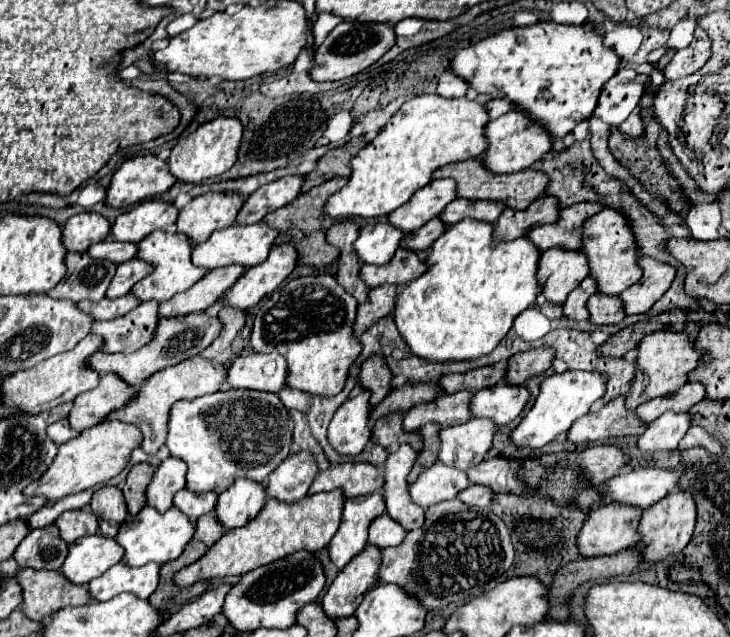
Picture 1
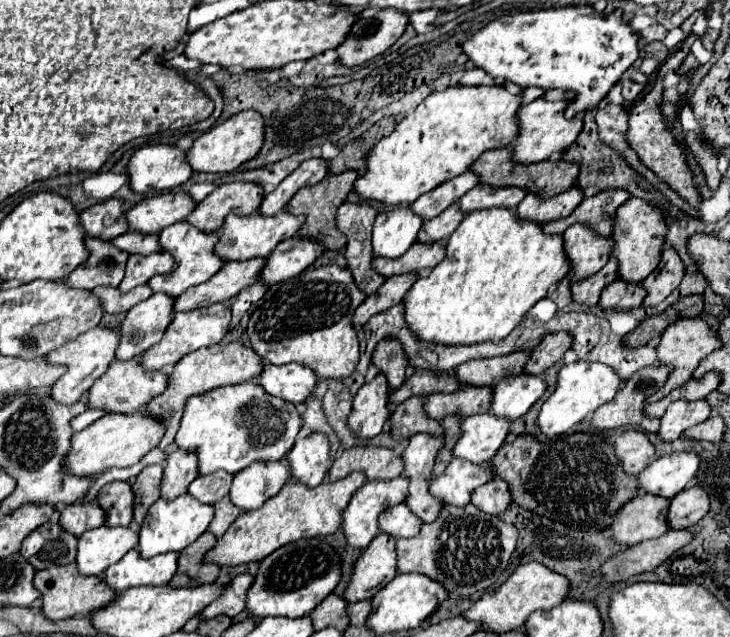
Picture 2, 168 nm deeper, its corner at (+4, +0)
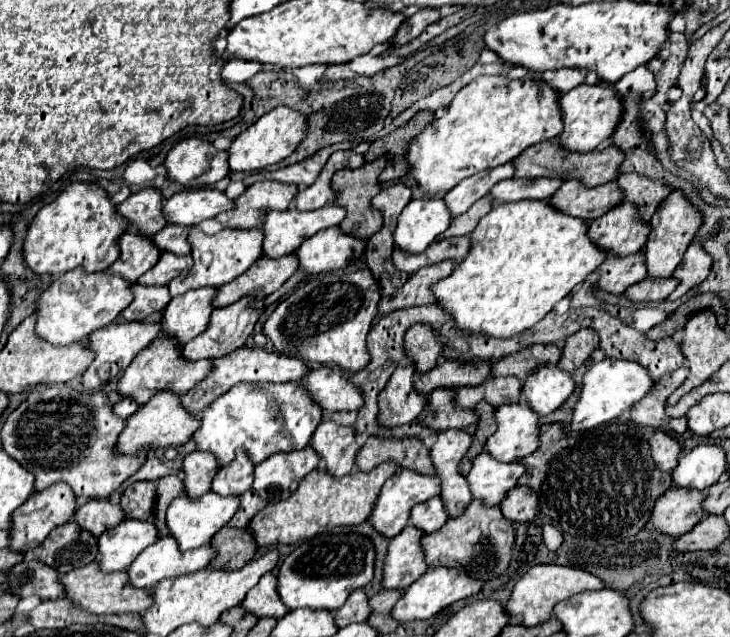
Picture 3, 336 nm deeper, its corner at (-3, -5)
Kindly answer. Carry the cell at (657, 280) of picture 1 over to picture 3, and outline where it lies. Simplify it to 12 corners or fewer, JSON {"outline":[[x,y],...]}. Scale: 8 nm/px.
{"outline":[[697,242],[673,274],[677,300],[709,276],[713,258]]}

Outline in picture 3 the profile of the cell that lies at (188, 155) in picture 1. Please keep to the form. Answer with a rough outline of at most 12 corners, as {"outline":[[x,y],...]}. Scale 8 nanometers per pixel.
{"outline":[[277,106],[229,148],[233,172],[279,164],[305,140],[307,116]]}

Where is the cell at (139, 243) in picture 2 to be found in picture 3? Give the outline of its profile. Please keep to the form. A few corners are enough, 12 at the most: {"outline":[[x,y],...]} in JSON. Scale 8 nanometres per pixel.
{"outline":[[165,226],[153,236],[165,252],[191,254],[189,226]]}

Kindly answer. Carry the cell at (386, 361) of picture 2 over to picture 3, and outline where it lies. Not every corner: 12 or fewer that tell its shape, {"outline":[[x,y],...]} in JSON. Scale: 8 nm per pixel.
{"outline":[[429,324],[405,334],[407,356],[419,372],[443,356],[443,342]]}

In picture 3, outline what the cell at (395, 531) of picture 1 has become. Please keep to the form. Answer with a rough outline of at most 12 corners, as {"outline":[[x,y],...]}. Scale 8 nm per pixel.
{"outline":[[441,496],[417,504],[409,524],[427,534],[449,520]]}

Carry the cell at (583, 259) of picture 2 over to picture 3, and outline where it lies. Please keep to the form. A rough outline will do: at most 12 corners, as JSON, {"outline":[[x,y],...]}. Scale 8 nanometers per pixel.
{"outline":[[635,202],[589,222],[613,256],[645,246],[651,232]]}

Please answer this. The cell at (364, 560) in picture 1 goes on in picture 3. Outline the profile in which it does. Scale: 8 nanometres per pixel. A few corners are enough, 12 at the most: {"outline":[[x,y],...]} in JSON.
{"outline":[[407,526],[387,552],[383,588],[405,590],[427,572],[421,538]]}

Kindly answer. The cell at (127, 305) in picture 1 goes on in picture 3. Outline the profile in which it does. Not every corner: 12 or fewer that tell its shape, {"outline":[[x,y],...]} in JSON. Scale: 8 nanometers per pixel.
{"outline":[[133,286],[127,322],[145,320],[171,302],[167,286]]}

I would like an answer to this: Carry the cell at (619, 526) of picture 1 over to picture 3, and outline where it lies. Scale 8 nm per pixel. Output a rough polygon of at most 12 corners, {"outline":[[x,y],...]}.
{"outline":[[671,486],[653,528],[683,536],[705,516],[701,490]]}

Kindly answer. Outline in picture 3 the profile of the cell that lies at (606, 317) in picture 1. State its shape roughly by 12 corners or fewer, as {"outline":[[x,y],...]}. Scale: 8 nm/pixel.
{"outline":[[645,278],[627,288],[633,302],[665,300],[677,278]]}

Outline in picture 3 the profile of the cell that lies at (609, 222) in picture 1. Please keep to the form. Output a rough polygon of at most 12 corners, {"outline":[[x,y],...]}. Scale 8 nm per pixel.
{"outline":[[675,190],[651,218],[649,276],[671,276],[703,224]]}

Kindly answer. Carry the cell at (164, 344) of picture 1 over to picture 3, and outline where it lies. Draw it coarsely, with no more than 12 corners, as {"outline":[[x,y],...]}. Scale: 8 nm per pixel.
{"outline":[[249,298],[217,308],[209,330],[183,344],[187,360],[221,358],[245,346],[237,332]]}

